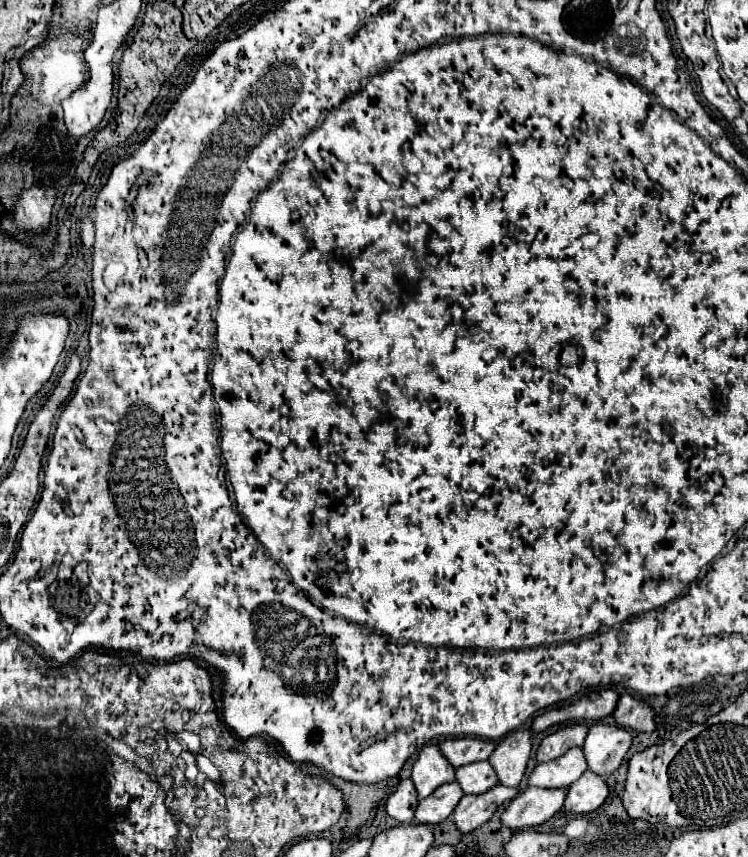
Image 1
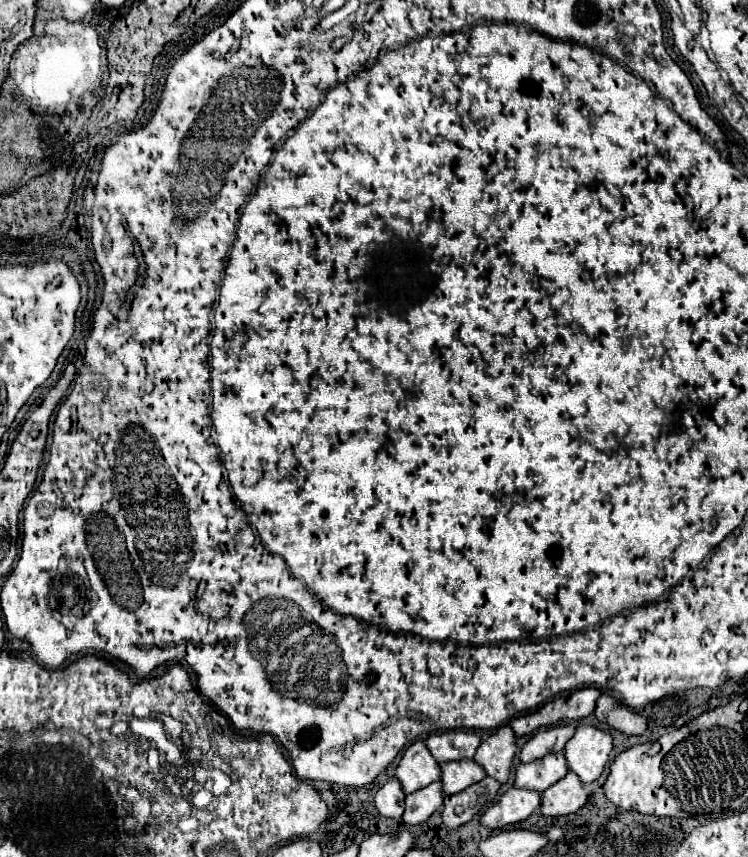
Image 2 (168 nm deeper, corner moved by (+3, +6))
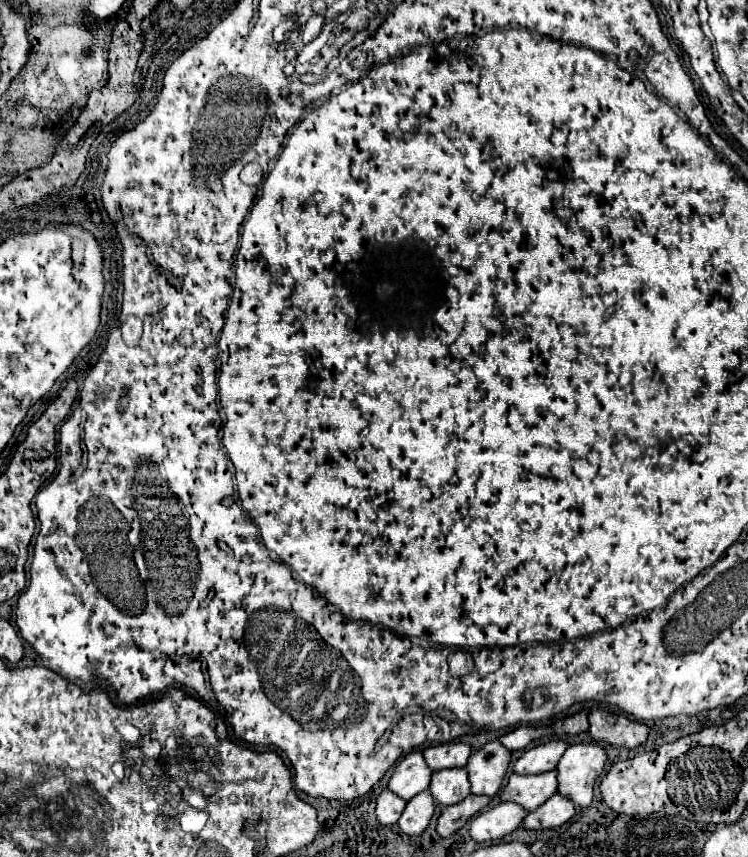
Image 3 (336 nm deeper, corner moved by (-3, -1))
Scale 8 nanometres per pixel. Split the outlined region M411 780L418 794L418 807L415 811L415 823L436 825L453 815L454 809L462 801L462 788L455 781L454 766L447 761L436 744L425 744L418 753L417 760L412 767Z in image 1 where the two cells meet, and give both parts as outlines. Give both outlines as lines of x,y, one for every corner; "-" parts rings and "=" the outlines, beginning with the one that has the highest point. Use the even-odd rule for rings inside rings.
425,744
418,753
412,767
411,780
416,787
419,800
432,794
434,790
455,781
454,766
447,761
436,744
=
457,781
442,784
428,797
418,801
414,822
436,825
446,820
453,815
463,796
465,795

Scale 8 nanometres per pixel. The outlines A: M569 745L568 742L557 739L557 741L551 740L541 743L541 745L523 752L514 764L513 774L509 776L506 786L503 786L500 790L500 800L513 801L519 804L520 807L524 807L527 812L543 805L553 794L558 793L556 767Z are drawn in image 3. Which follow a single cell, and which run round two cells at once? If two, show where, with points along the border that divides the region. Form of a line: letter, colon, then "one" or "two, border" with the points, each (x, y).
A: two, border (555, 770), (547, 770), (538, 774), (518, 774), (513, 772)

